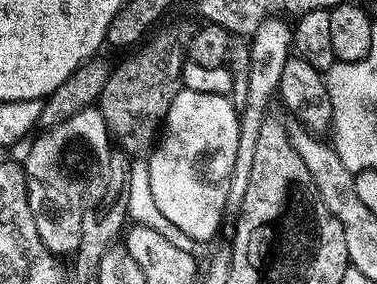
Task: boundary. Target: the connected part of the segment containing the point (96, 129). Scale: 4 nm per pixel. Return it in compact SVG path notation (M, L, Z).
M95 106L83 108L61 123L40 132L27 152L27 160L25 159L29 192L33 197L31 210L37 222L37 234L41 234L41 242L45 242L45 246L56 256L67 258L75 253L81 242L81 218L85 218L87 211L95 207L105 194L107 163L113 140L107 131L102 112Z

